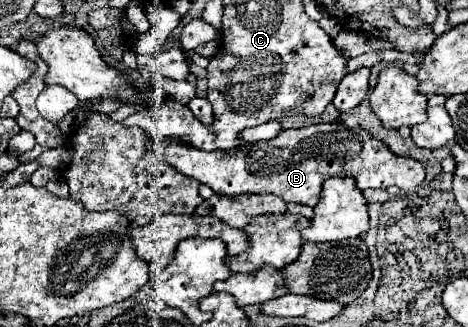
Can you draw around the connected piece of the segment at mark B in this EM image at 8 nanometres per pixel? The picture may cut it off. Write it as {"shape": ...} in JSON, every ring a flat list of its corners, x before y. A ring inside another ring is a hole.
{"shape":[[343,122,313,124,295,130,283,130,273,140,245,142,233,152,215,150,205,152,179,142,155,142,151,150,165,158,181,174,207,184,215,194,239,196,239,194,275,194,285,202,299,202,315,206,319,200,323,180,331,176,353,176,361,190,397,186,401,190,413,190,425,180,425,168,421,162,393,154,381,140,373,138,363,128,347,128]]}

